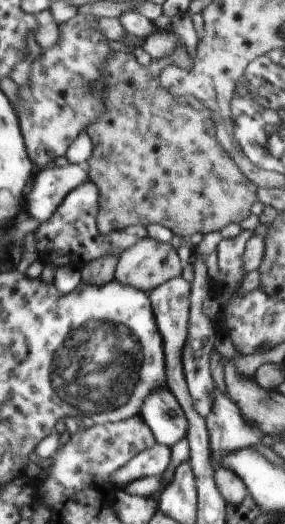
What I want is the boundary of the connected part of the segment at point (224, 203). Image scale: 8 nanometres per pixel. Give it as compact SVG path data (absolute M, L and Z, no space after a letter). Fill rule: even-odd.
M182 41L176 45L176 48L170 55L162 57L161 59L151 59L150 65L146 67L138 64L132 52L124 53L124 51L108 53L106 63L104 63L104 69L102 69L102 81L104 81L104 87L106 87L107 92L104 93L104 111L100 113L100 117L88 125L86 128L86 133L92 141L92 153L86 161L87 173L90 175L89 180L95 182L95 185L99 188L100 197L102 198L102 203L100 204L99 213L99 226L100 229L104 229L104 233L110 233L114 231L119 231L121 229L127 228L128 226L135 225L150 225L154 223L156 225L162 225L174 235L179 235L181 237L190 237L194 233L200 233L204 235L210 232L219 231L228 223L240 223L244 221L248 214L251 213L251 205L260 201L260 197L256 196L257 187L235 164L234 159L220 147L219 142L215 138L215 124L211 117L211 112L204 106L198 99L192 97L192 95L182 95L176 96L170 94L159 85L159 75L164 68L168 65L176 64L181 67L190 67L194 64L195 57L190 57L186 45L182 45Z

